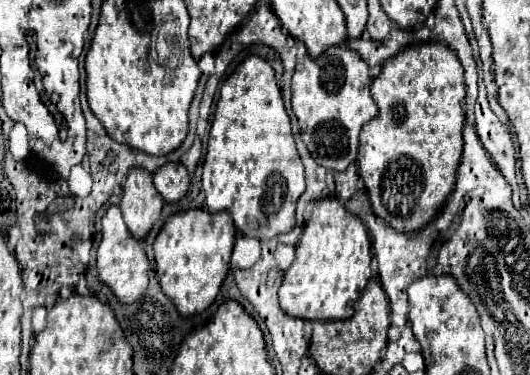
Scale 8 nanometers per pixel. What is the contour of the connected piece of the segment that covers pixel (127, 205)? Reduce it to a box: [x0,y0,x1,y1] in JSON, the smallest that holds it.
[119,169,163,239]

